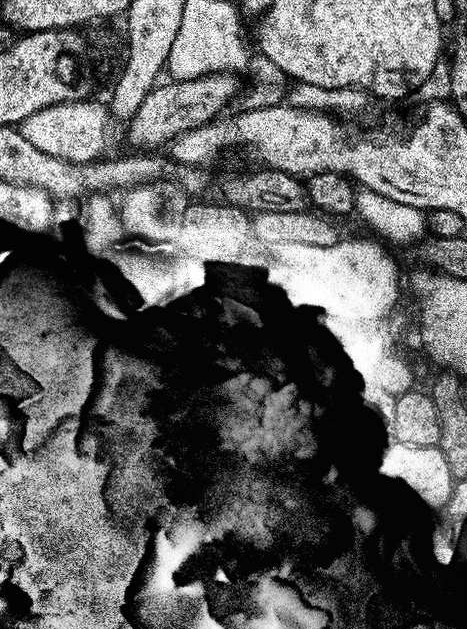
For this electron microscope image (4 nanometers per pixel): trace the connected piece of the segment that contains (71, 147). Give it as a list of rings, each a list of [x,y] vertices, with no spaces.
[[[92,97],[70,99],[38,109],[36,113],[30,113],[18,129],[36,149],[42,149],[44,153],[75,163],[89,163],[92,159],[101,158],[103,151],[100,150],[108,143],[110,123],[109,108],[103,102],[95,103],[94,100]]]

